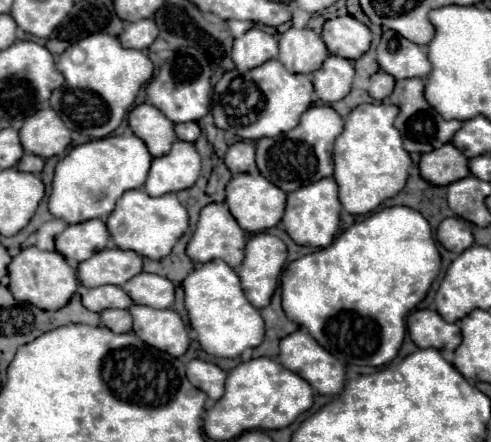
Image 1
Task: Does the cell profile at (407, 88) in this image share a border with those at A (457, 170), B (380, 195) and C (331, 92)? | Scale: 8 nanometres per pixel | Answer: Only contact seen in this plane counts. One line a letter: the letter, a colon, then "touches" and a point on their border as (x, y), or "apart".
A: touches (436, 149)
B: touches (396, 127)
C: apart

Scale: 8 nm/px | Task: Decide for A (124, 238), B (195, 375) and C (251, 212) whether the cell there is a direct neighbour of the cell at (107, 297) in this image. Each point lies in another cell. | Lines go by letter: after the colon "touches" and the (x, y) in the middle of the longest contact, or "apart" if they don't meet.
A: apart
B: apart
C: apart

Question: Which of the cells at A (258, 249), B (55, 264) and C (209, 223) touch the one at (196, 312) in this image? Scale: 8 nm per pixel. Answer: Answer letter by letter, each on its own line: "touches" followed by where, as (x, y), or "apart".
A: touches (243, 291)
B: apart
C: touches (216, 259)

